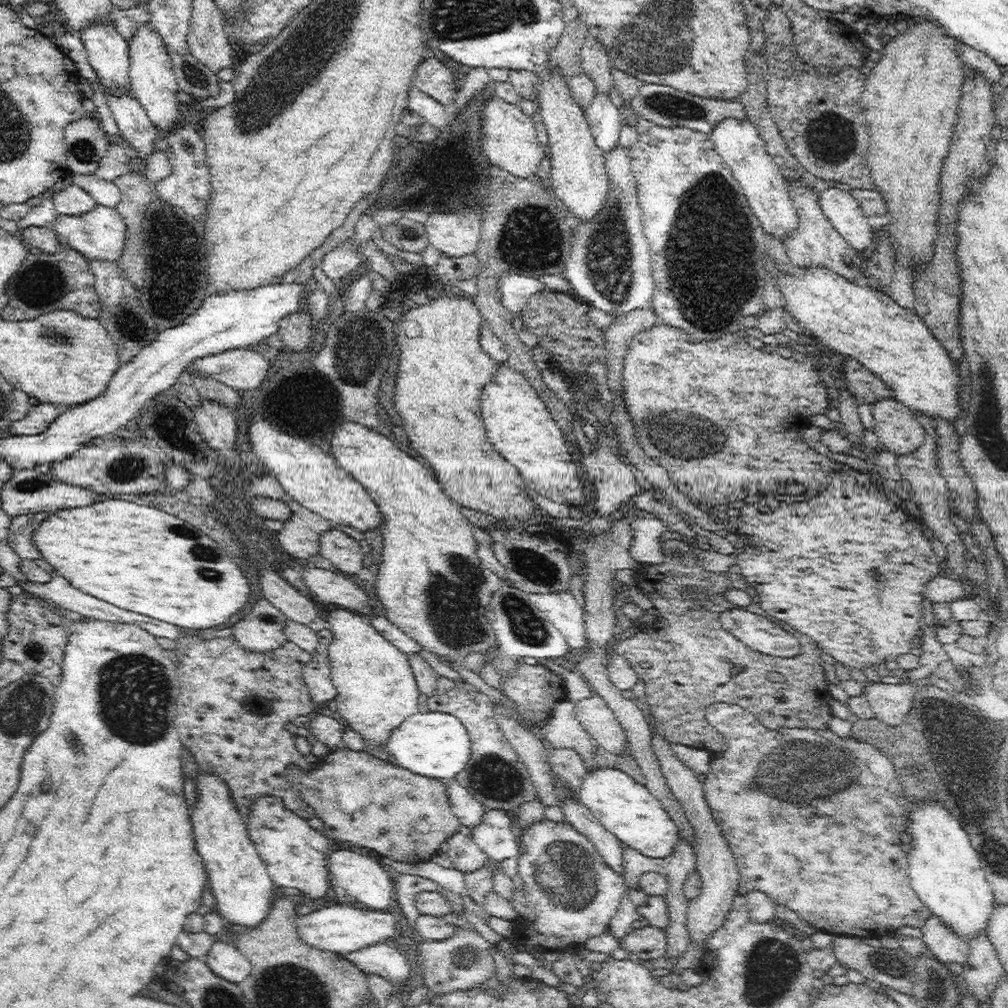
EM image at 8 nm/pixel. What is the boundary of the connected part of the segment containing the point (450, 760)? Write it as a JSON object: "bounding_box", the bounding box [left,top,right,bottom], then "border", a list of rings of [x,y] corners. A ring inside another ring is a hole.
{"bounding_box":[390,711,472,782],"border":[[[442,711],[417,712],[404,720],[390,738],[390,751],[394,753],[394,757],[398,759],[398,764],[402,767],[408,766],[410,770],[424,774],[426,776],[442,779],[446,782],[454,780],[454,777],[467,768],[472,756],[472,739],[468,727],[454,713]]]}

